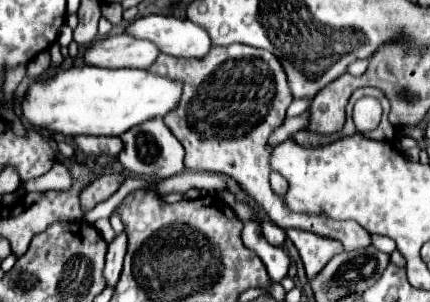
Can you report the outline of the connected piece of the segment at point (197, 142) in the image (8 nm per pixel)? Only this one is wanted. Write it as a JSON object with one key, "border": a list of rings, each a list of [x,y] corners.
{"border":[[[249,45],[213,47],[209,57],[181,59],[171,55],[157,57],[151,73],[165,73],[167,77],[181,77],[185,83],[181,105],[177,113],[165,117],[165,125],[185,147],[185,165],[195,171],[209,171],[227,175],[255,201],[255,205],[283,229],[303,229],[325,235],[343,243],[345,251],[371,245],[369,233],[357,221],[337,221],[325,215],[309,215],[291,211],[283,197],[269,185],[271,149],[269,137],[283,123],[285,111],[291,105],[285,71],[277,65],[273,53],[253,49]]]}

